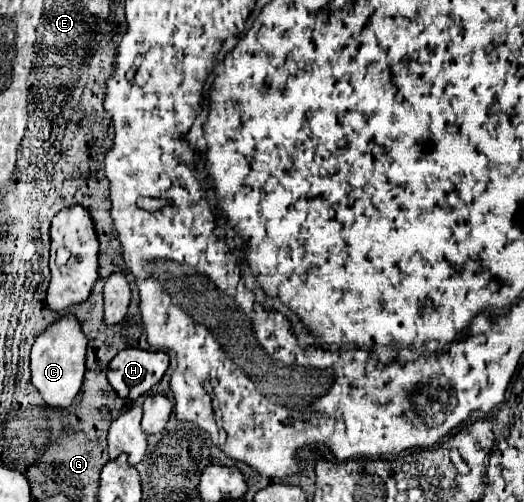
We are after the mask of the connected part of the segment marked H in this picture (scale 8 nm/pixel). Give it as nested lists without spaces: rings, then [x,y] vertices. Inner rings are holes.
[[[127,348],[109,362],[107,378],[121,398],[135,400],[149,392],[163,378],[167,368],[169,356],[165,352]]]

